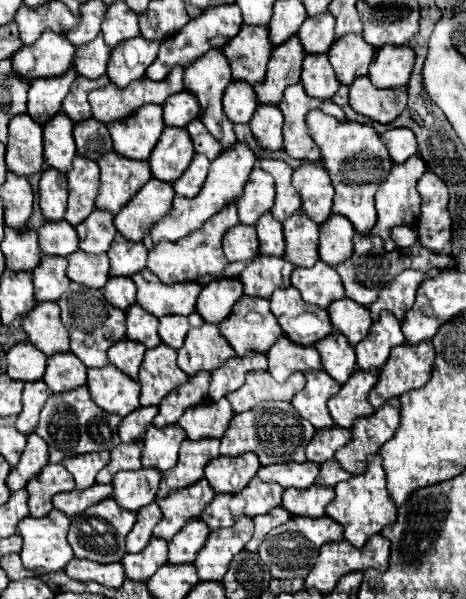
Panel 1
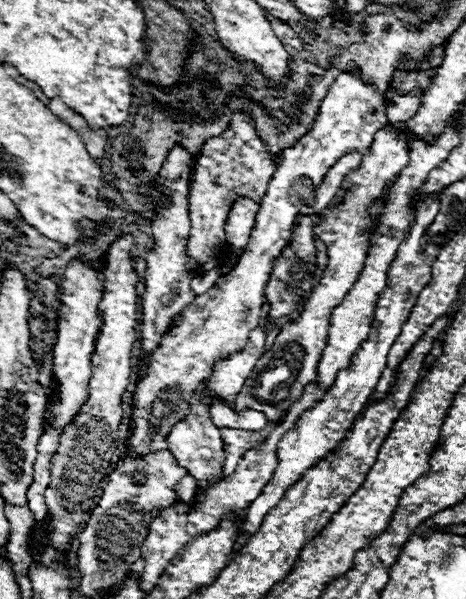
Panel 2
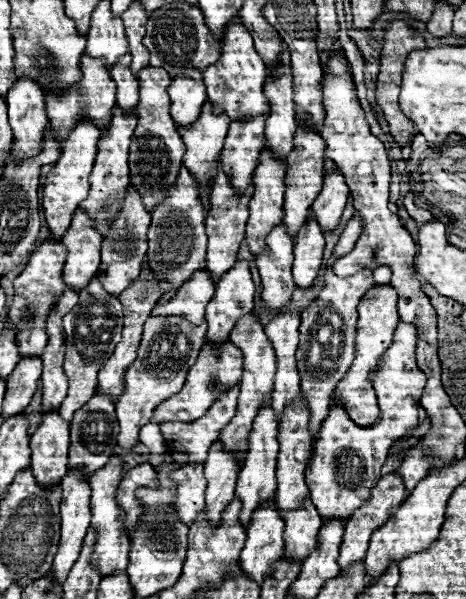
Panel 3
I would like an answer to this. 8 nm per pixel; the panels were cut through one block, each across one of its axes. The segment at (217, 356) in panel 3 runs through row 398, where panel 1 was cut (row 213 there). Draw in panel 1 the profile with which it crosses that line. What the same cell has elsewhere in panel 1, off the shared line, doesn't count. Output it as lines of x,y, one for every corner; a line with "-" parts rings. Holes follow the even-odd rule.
236,142
236,148
228,148
228,152
222,150
220,156
210,164
208,178
206,178
200,194
194,198
176,196
174,204
172,204
172,212
168,212
168,216
164,216
164,220
156,222
150,228
150,236
152,236
154,244
158,244
160,240
180,240
180,238
188,236
190,232
198,230
210,216
220,212
228,202
236,200
236,196
240,196
240,192
244,190
244,184
254,168
254,162
256,162
256,156
244,142

